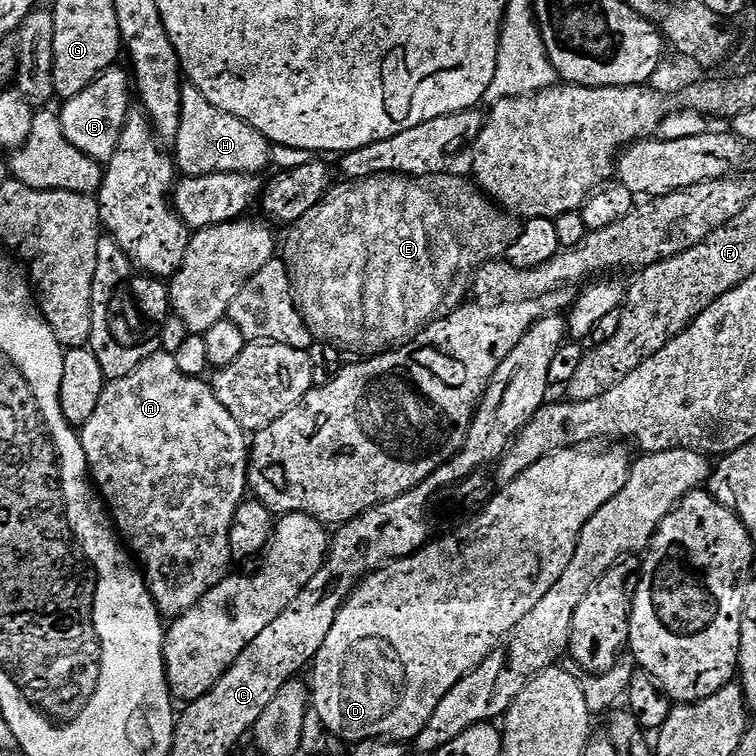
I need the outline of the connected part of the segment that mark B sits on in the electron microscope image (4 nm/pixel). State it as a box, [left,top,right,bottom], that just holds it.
[58,66,128,162]

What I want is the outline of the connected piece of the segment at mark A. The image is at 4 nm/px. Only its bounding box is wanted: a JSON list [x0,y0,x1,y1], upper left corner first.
[79,351,250,618]

